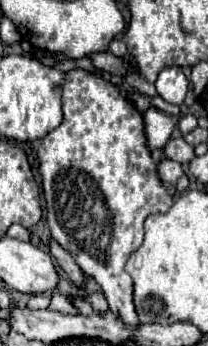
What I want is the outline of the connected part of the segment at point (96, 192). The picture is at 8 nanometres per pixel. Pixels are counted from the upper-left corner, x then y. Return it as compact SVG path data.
M71 70L67 72L63 84L63 122L41 140L37 158L43 194L47 200L47 224L51 236L73 256L79 268L101 286L109 302L109 310L125 324L137 326L139 320L133 308L133 280L125 272L125 264L143 244L145 218L151 214L165 214L173 206L173 196L161 184L157 164L147 148L143 114L129 98L121 94L117 86L91 72Z

